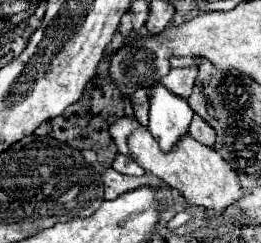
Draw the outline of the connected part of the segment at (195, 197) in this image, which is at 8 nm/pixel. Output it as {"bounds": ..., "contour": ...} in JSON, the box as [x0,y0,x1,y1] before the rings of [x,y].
{"bounds":[109,115,243,213],"contour":[[[135,115],[119,117],[115,123],[109,125],[109,133],[111,133],[111,139],[117,145],[119,153],[125,155],[125,143],[127,143],[127,149],[129,149],[127,155],[133,161],[137,161],[145,171],[151,171],[155,177],[163,179],[169,187],[179,189],[189,205],[197,205],[203,209],[215,209],[217,213],[221,213],[225,207],[229,207],[233,201],[237,201],[237,197],[243,195],[239,177],[225,163],[225,159],[215,149],[195,141],[189,133],[183,135],[173,145],[173,149],[167,153],[159,149],[157,141],[149,133],[149,129],[145,125],[141,125]]]}

